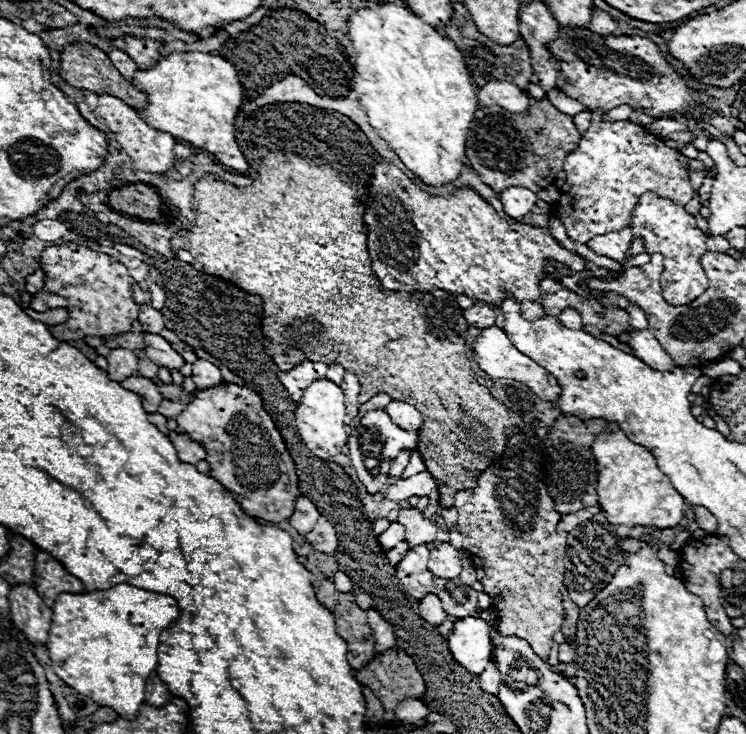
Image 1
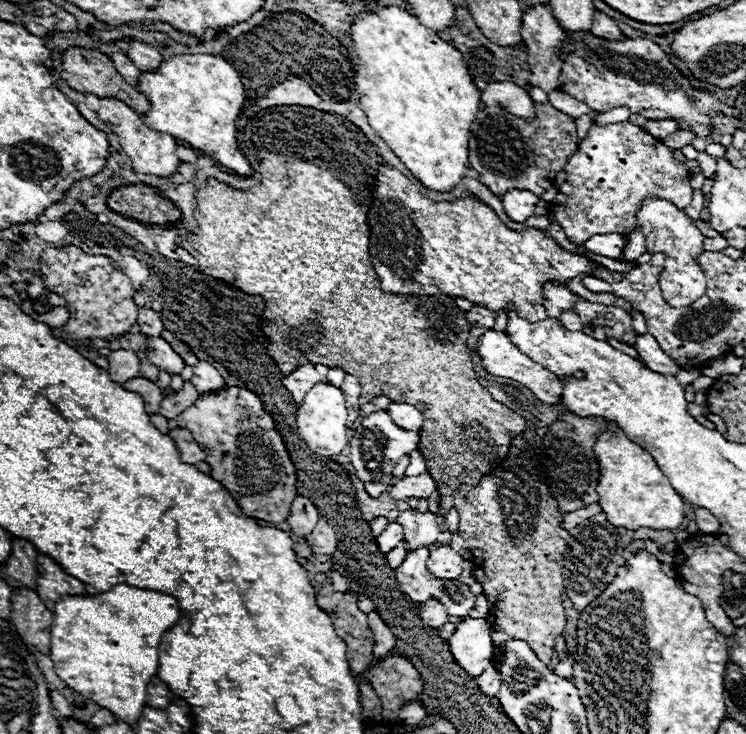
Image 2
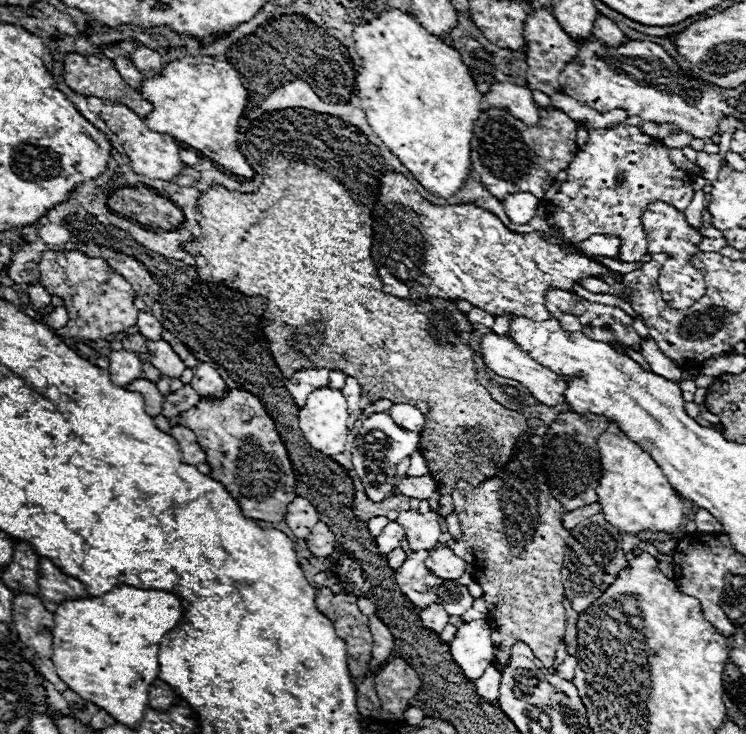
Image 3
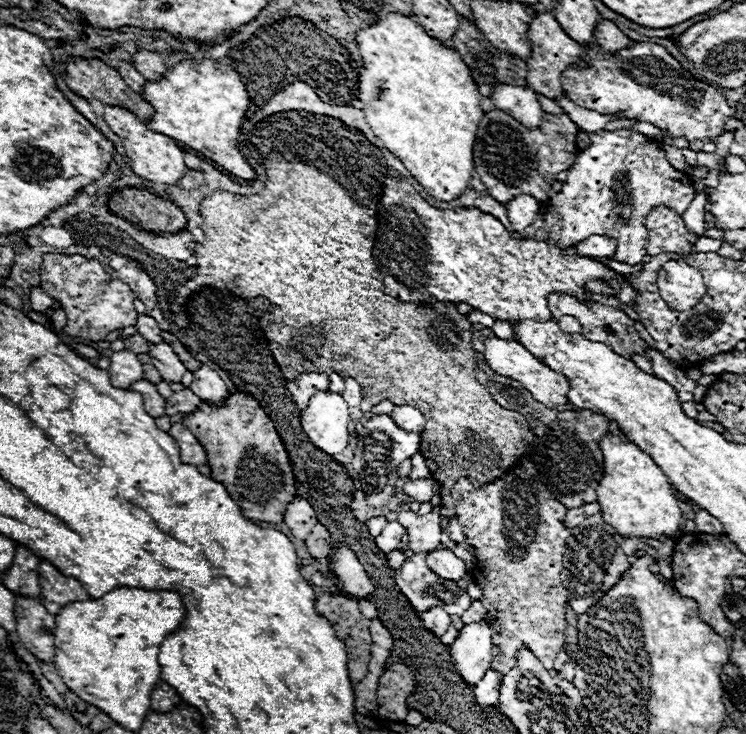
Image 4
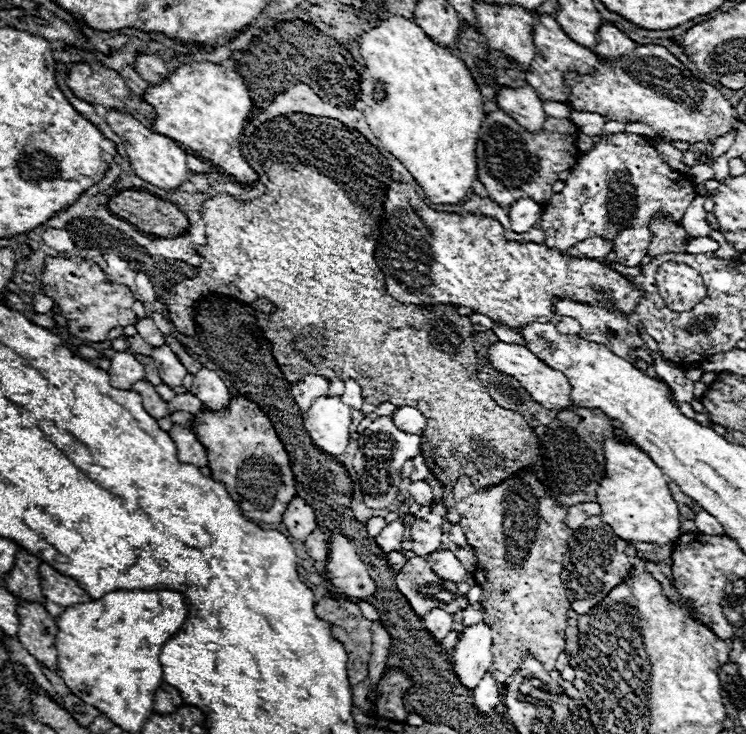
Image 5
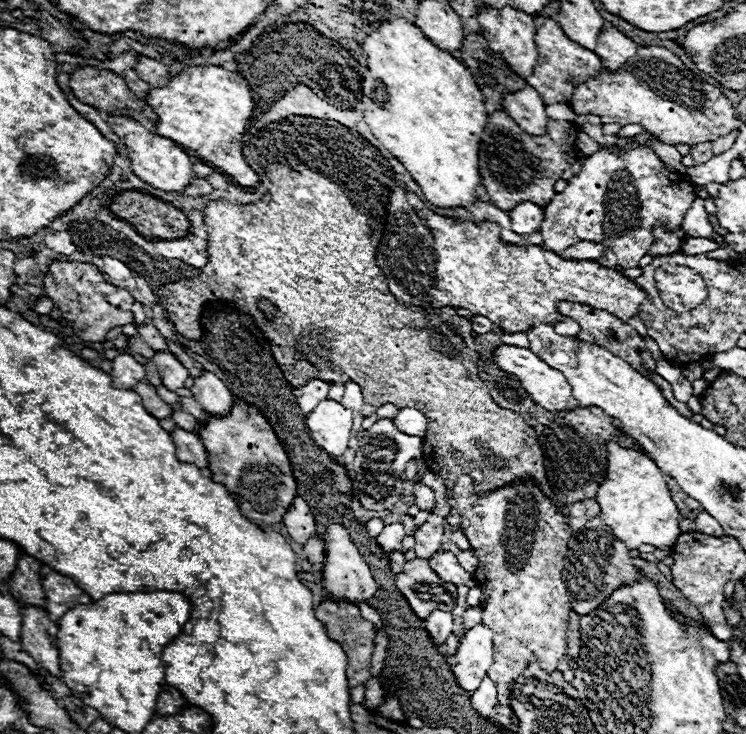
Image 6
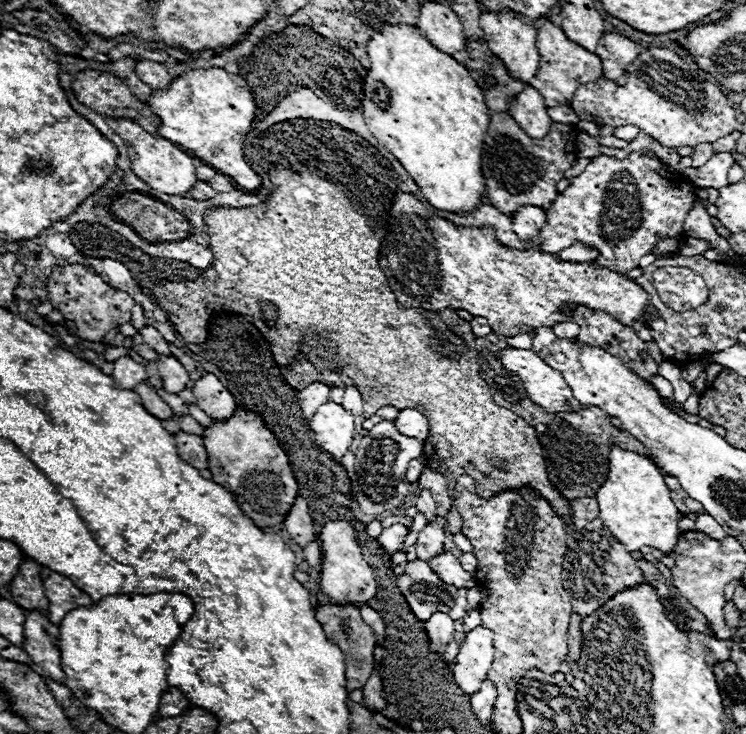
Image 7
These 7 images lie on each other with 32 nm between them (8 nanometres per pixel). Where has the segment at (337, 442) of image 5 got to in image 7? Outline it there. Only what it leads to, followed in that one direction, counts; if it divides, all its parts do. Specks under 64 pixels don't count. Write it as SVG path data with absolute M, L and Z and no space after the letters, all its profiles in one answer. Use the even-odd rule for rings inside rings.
M330 400L322 404L308 420L308 426L314 432L316 444L334 460L340 460L350 450L354 438L354 418L340 404Z

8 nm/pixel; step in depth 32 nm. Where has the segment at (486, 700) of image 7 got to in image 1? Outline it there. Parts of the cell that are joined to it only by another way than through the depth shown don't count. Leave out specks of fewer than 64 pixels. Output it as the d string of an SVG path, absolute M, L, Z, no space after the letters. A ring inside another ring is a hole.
M490 662L490 664L484 668L484 672L480 674L480 686L482 686L482 690L484 690L484 692L496 694L496 692L498 692L500 682L502 682L500 672L498 672L498 668Z

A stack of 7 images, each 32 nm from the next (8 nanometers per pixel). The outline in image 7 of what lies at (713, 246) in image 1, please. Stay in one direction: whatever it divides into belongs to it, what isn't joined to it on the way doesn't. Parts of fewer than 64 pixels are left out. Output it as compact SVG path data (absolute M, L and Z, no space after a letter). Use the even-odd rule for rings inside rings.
M684 236L682 242L680 242L680 250L678 250L678 252L680 252L682 256L698 256L698 254L704 254L706 250L712 250L712 246L710 246L706 240Z

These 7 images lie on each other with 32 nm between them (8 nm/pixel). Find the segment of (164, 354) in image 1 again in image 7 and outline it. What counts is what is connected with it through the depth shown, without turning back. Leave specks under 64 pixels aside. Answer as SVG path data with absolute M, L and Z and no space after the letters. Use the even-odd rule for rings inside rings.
M158 356L156 364L158 364L158 372L160 372L160 378L164 382L166 392L178 394L180 390L186 388L188 372L174 356Z

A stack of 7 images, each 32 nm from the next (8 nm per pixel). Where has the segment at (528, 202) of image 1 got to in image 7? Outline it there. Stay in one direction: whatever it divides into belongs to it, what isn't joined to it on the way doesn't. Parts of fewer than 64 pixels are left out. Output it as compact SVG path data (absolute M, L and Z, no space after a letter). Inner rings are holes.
M524 206L520 212L512 214L512 230L520 236L520 240L528 240L540 234L546 222L546 212L538 206Z

